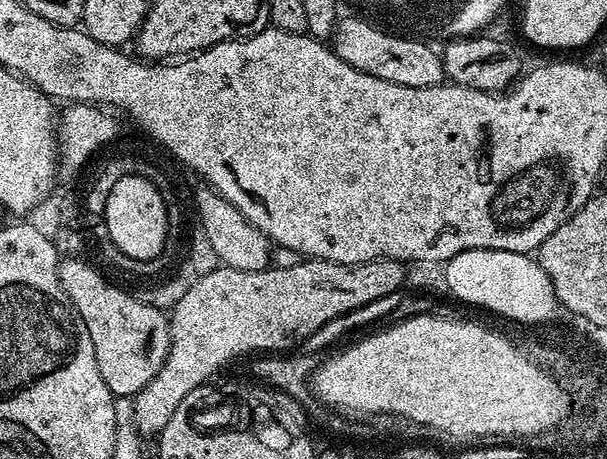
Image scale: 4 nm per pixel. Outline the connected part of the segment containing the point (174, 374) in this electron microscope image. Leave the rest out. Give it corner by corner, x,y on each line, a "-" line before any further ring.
377,258
373,262
360,262
354,266
324,260
304,260
295,267
274,265
263,270
236,270
224,264
218,265
195,280
195,284
187,288
183,300
173,306
169,318
169,358
155,380
151,380
147,388
131,398
133,423
138,434
145,440
160,435
161,430
167,428
167,420
171,420
175,408
183,404
183,396
187,396
191,388
199,388
204,382
210,381
214,377
212,374
223,369
228,362
233,362
244,354
288,351
296,347
293,346
296,342
323,329
328,322
333,322
352,310
361,310
380,298
391,297
406,282
406,263
397,262
394,258

